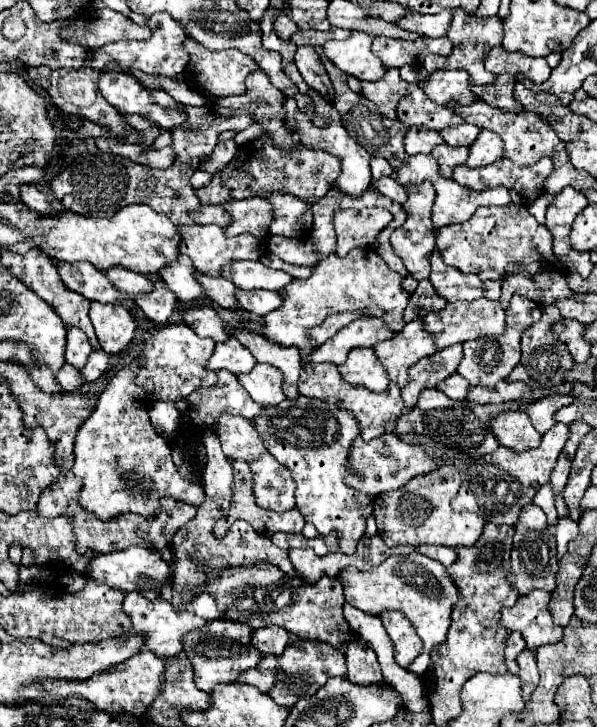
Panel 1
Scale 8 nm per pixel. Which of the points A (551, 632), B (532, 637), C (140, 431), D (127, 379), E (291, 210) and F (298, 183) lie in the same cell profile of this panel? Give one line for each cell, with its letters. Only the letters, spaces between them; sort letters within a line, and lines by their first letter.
A B
C D
E
F

